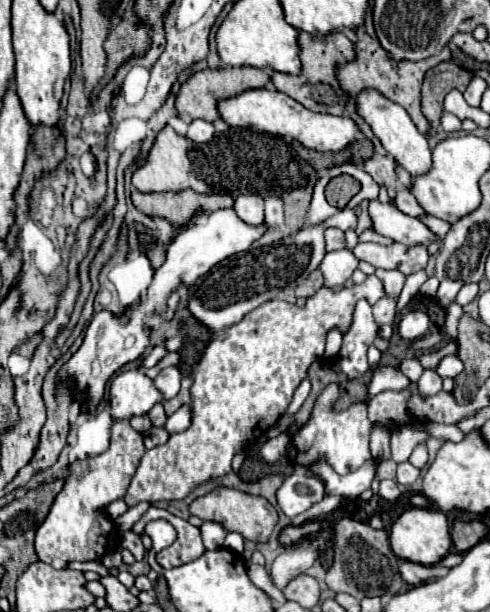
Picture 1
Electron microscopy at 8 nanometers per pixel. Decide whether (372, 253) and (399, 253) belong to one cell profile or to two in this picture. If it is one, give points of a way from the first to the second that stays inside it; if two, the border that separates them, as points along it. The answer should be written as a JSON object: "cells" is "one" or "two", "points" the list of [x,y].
{"cells":"one","points":[[386,256]]}

